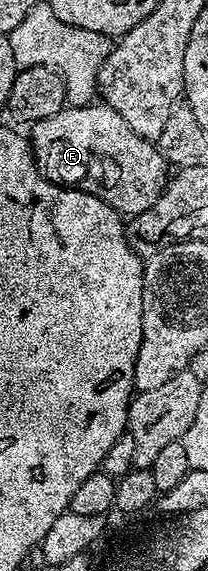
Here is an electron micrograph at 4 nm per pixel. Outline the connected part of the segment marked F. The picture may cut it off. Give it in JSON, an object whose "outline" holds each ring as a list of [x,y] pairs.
{"outline":[[[66,105],[54,117],[46,117],[46,121],[31,124],[30,142],[32,157],[36,160],[36,168],[50,182],[63,185],[69,189],[85,191],[87,195],[106,201],[122,217],[131,217],[138,213],[146,213],[158,201],[165,187],[170,182],[170,164],[160,152],[153,140],[144,139],[113,107],[107,105],[89,105],[73,107]]]}

